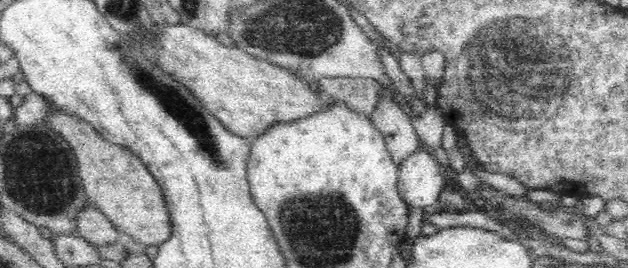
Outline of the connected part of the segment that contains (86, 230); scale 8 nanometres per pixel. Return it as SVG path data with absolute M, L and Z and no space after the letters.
M89 203L78 213L76 229L80 237L87 239L93 245L110 245L117 241L120 233L115 225L99 209Z

